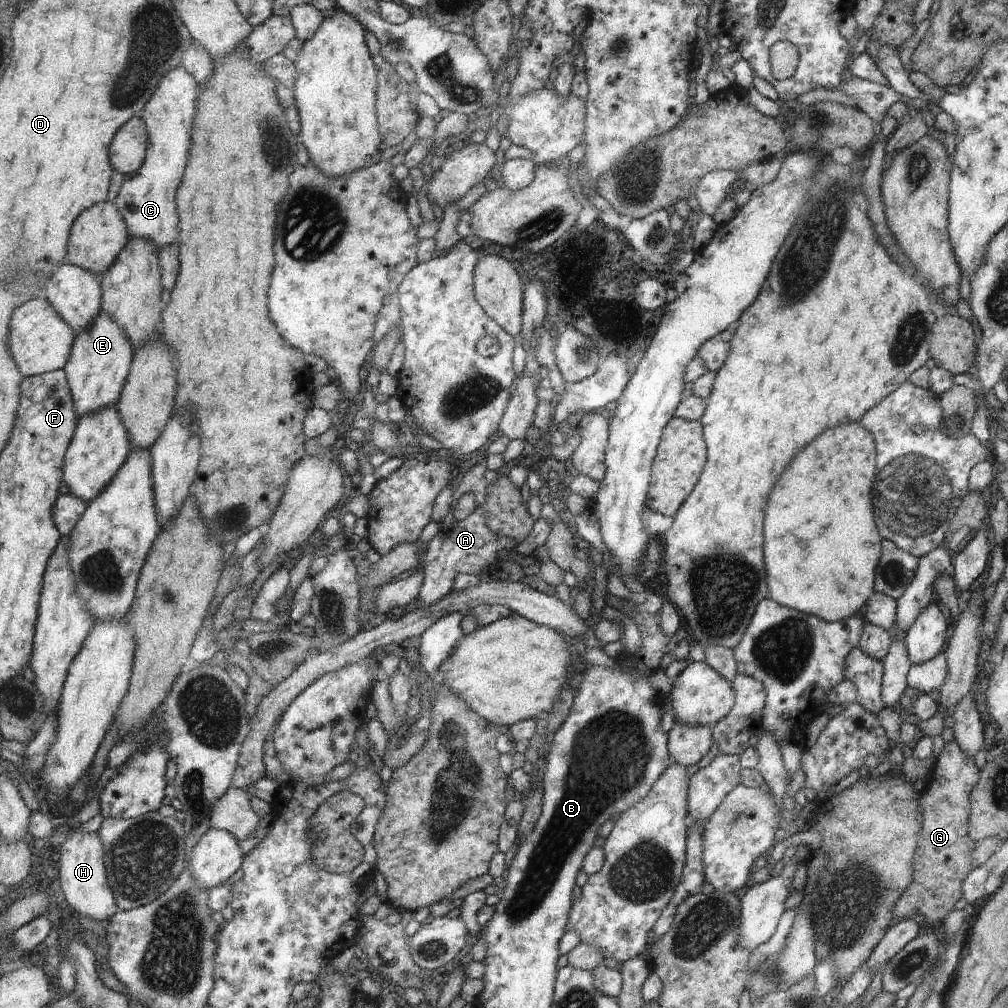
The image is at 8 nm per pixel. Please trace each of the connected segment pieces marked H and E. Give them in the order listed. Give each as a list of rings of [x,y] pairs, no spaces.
[[[81,825],[79,828],[69,831],[66,841],[61,845],[59,873],[61,894],[64,895],[64,903],[72,913],[76,911],[85,918],[102,922],[105,927],[116,914],[115,910],[120,912],[117,909],[117,902],[115,902],[115,893],[108,881],[107,866],[105,866],[105,844],[101,840],[99,830],[87,832]]]
[[[104,309],[89,329],[79,332],[72,356],[64,368],[68,374],[79,418],[118,404],[128,382],[134,354],[135,349],[129,336],[125,334],[124,327]]]

